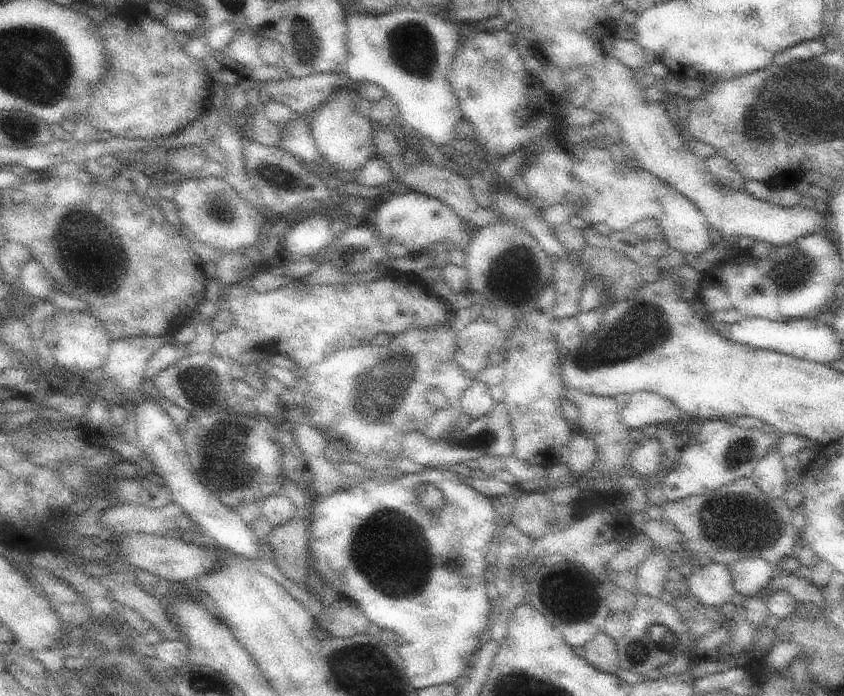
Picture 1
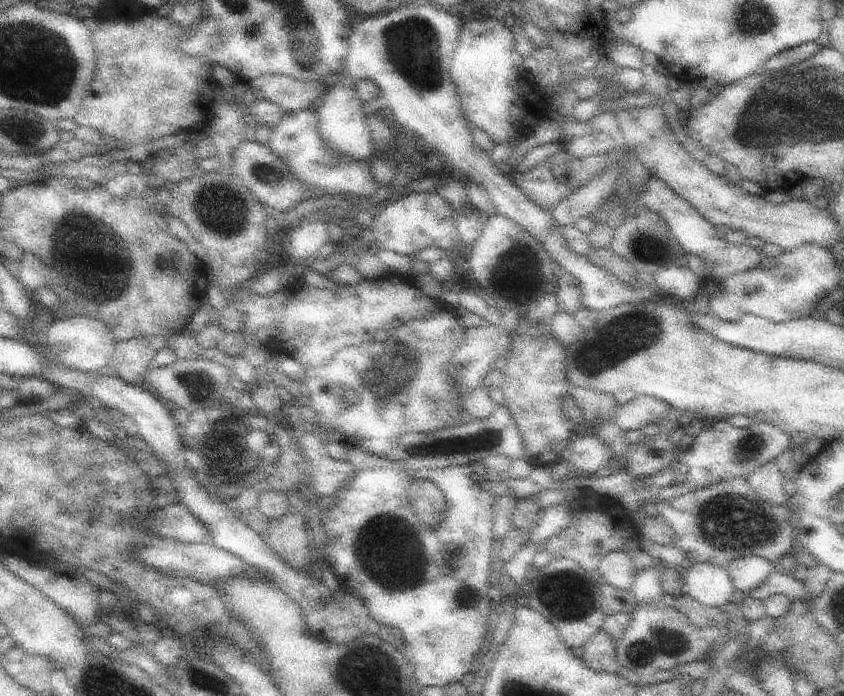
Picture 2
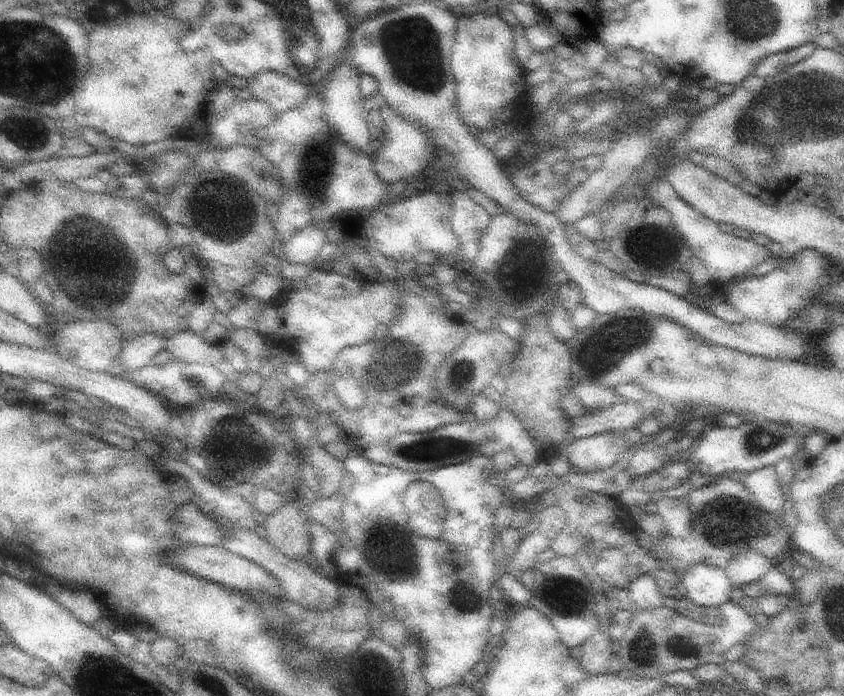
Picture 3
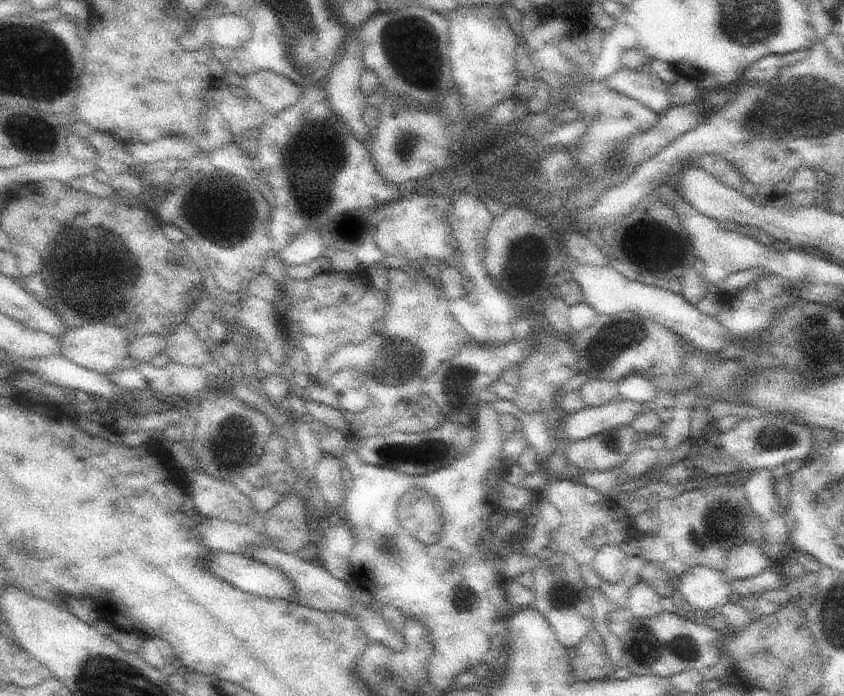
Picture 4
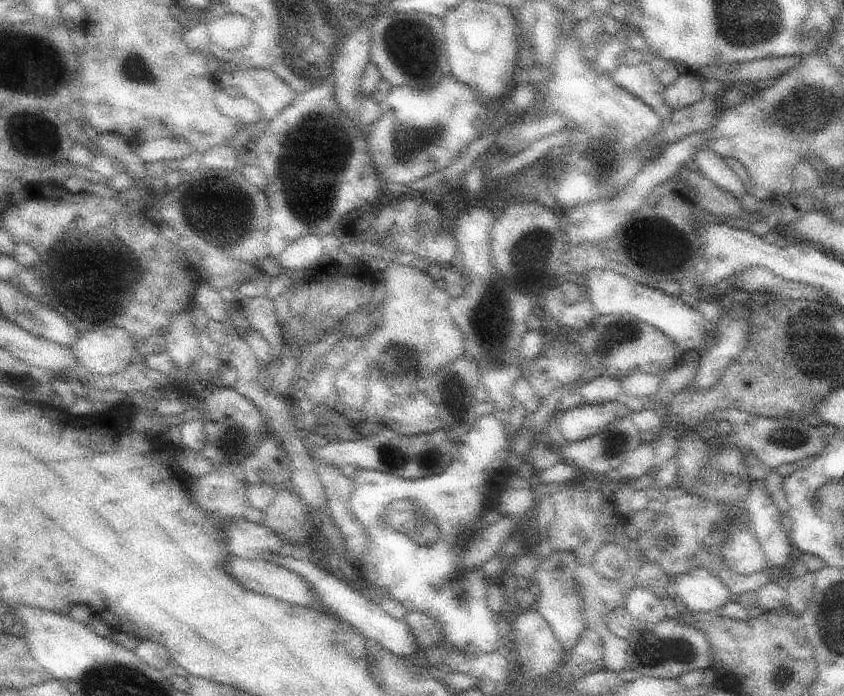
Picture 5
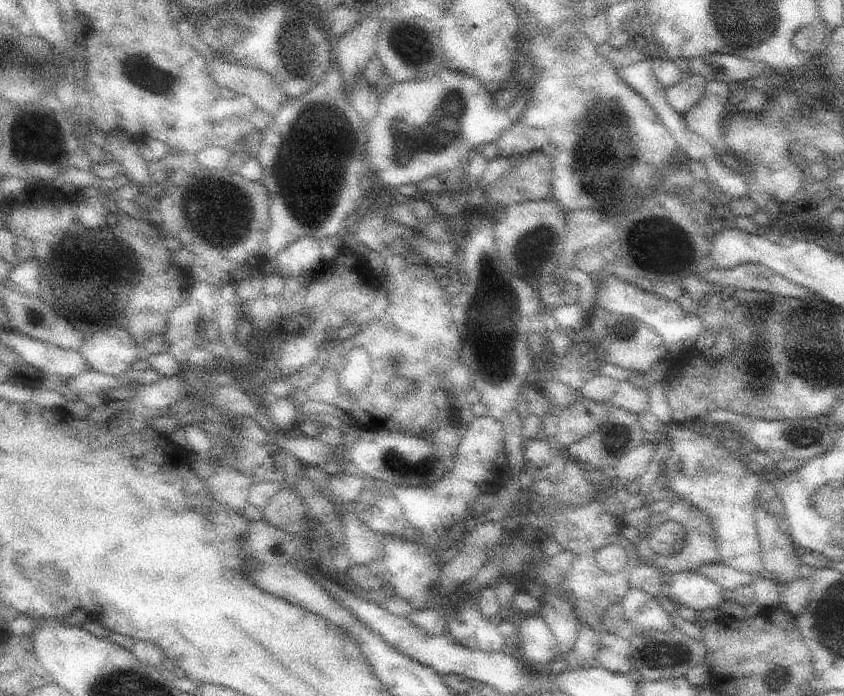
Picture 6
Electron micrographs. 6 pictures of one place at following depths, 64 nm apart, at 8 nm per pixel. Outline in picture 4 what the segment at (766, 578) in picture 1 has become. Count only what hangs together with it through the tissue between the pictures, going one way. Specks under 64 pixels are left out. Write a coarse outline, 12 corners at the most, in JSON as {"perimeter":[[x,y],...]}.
{"perimeter":[[749,540],[731,548],[729,582],[747,580],[771,568],[771,558]]}

